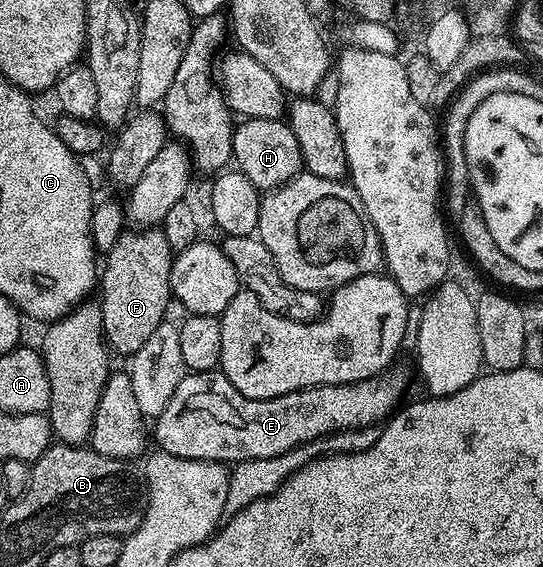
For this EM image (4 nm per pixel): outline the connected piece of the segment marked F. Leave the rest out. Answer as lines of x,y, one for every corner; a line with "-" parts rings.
145,226
129,231
133,232
120,233
104,257
99,272
99,303
105,338
108,347
124,358
132,358
139,346
151,338
155,326
166,323
165,311
171,305
169,279
175,255
160,227

